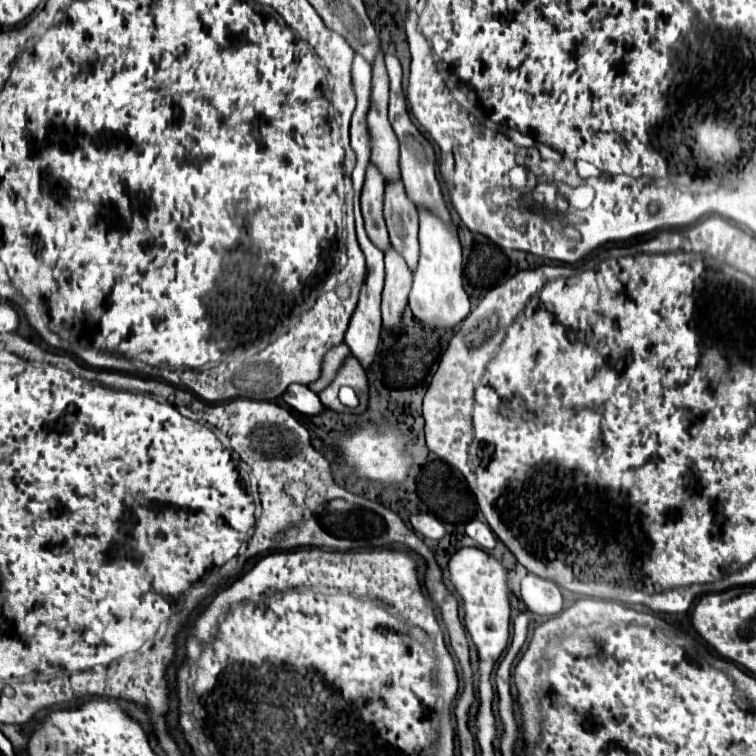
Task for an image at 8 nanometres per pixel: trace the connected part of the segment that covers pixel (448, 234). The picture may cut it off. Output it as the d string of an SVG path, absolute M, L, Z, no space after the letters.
M419 205L419 245L421 257L413 271L413 287L409 295L409 307L413 315L431 325L451 329L469 315L469 297L463 289L463 263L461 263L461 243L457 233L429 209Z

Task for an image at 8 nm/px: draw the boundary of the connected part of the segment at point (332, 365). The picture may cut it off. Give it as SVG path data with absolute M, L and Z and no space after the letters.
M345 343L331 347L331 349L325 353L325 357L323 357L323 365L321 365L321 377L319 377L317 381L309 383L307 387L309 387L311 391L315 391L315 393L323 391L323 389L325 389L325 387L327 387L327 385L333 381L333 377L335 377L335 373L337 373L337 369L341 367L343 359L345 359L349 353L351 353L351 351L349 351L349 347L347 347Z

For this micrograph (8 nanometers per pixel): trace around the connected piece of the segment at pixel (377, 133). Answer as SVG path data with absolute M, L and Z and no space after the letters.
M379 53L379 57L375 57L371 67L373 67L373 87L371 87L371 109L367 113L367 129L371 133L371 163L377 165L377 169L383 173L383 177L387 181L395 181L395 179L399 179L399 143L389 125L389 77L385 71L383 53Z

